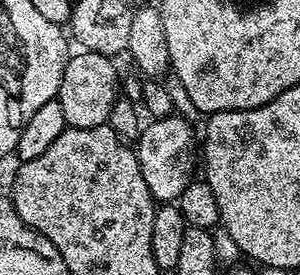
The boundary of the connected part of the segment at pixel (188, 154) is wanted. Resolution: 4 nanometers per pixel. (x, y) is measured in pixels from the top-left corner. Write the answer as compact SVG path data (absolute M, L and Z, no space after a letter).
M172 115L165 119L151 119L142 126L137 142L141 175L145 175L145 187L155 196L156 202L178 202L181 191L189 187L197 169L197 129L184 117Z

